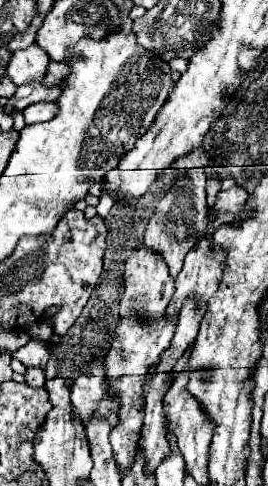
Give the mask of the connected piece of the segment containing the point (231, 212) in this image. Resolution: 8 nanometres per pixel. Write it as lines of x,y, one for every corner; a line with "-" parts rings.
238,185
218,193
218,205
214,205
218,217
212,219
212,225
220,227
224,223
236,223
252,217
252,211
246,209
246,201
248,201
248,191
244,191

